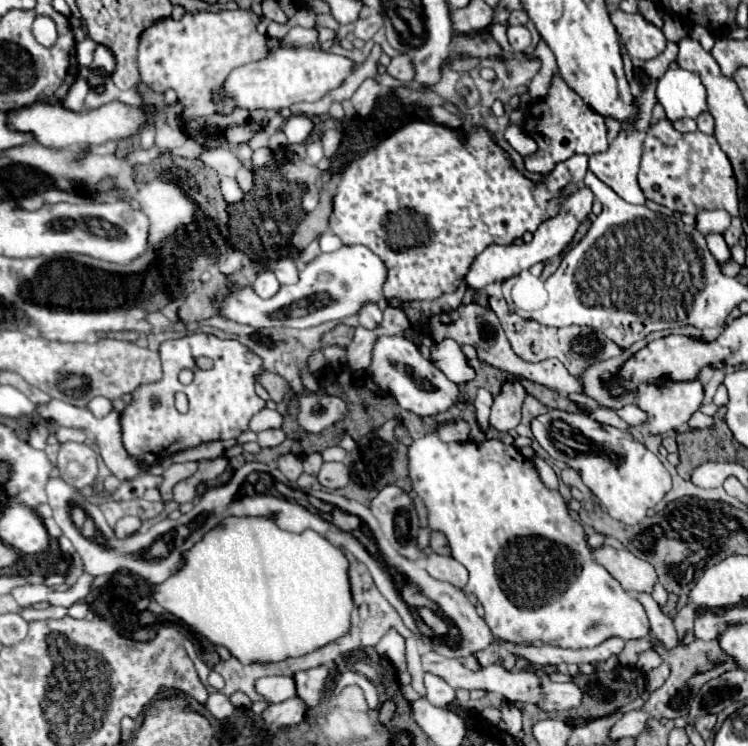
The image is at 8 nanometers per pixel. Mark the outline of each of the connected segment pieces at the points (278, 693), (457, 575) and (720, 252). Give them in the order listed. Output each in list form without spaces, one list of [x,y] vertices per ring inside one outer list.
[[[265,676],[255,684],[257,692],[269,702],[283,702],[295,696],[295,680],[289,676]]]
[[[429,554],[427,556],[427,572],[435,580],[449,582],[457,588],[463,588],[467,582],[467,570],[461,566],[453,556],[441,556],[441,554]]]
[[[709,234],[709,238],[707,238],[707,246],[709,246],[711,254],[715,256],[715,260],[717,260],[719,264],[723,264],[725,260],[731,258],[731,252],[729,252],[729,248],[725,246],[725,240],[723,240],[721,234]]]

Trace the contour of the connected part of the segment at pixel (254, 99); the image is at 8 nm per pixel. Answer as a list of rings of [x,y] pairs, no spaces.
[[[277,48],[263,60],[235,68],[221,86],[213,90],[213,104],[221,114],[231,114],[235,108],[243,110],[281,110],[297,102],[315,102],[329,90],[337,88],[353,70],[353,62],[313,48]]]

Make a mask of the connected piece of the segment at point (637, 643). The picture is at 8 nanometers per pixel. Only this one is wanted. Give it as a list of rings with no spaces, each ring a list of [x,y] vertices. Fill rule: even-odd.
[[[642,638],[637,640],[628,640],[625,642],[625,647],[618,655],[619,662],[622,665],[635,664],[638,655],[648,649],[651,649],[655,644],[649,638]]]

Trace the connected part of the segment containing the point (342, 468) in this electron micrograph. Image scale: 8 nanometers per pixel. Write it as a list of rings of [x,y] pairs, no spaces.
[[[325,462],[317,474],[317,480],[323,488],[337,490],[349,482],[349,470],[343,462]]]

